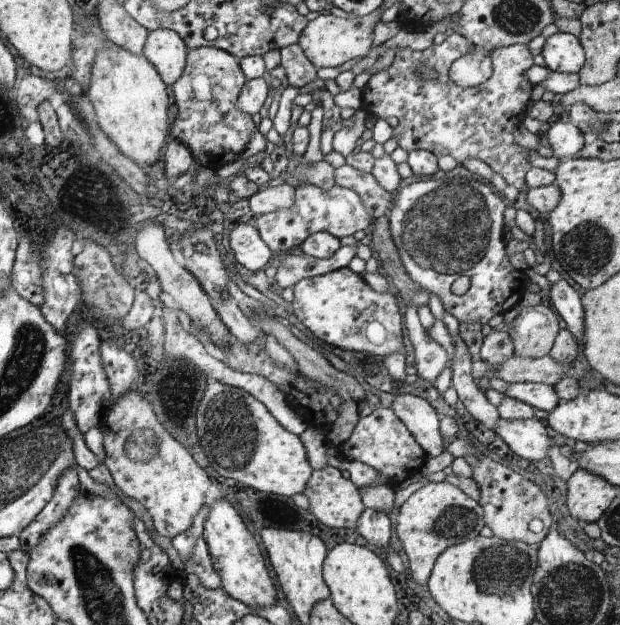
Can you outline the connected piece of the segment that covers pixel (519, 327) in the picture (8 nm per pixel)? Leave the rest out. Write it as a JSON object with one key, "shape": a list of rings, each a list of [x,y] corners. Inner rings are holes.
{"shape":[[[524,306],[509,329],[514,353],[521,357],[547,356],[559,333],[559,319],[550,306]]]}

